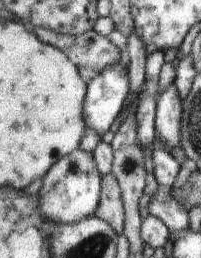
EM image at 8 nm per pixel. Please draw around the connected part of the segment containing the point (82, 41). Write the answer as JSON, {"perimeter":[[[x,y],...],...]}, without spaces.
{"perimeter":[[[34,28],[33,32],[44,43],[61,48],[87,80],[110,66],[122,63],[119,48],[106,36],[98,35],[97,31],[87,31],[77,36],[60,34],[46,28]]]}

